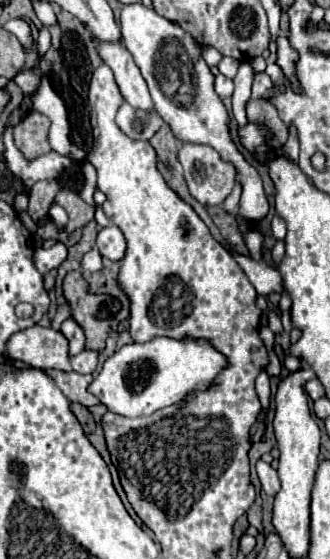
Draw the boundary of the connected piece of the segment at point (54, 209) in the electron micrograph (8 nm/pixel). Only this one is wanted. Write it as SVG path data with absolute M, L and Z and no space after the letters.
M50 205L48 215L50 215L50 219L52 219L52 223L54 223L54 227L56 227L58 231L64 231L64 229L66 229L66 223L68 223L68 213L66 213L60 205Z

